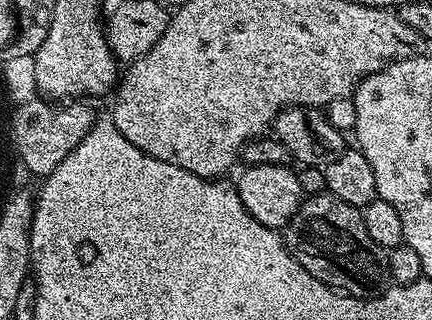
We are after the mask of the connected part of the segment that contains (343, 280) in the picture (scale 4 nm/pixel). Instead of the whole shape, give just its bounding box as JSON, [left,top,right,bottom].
[284,193,390,299]

